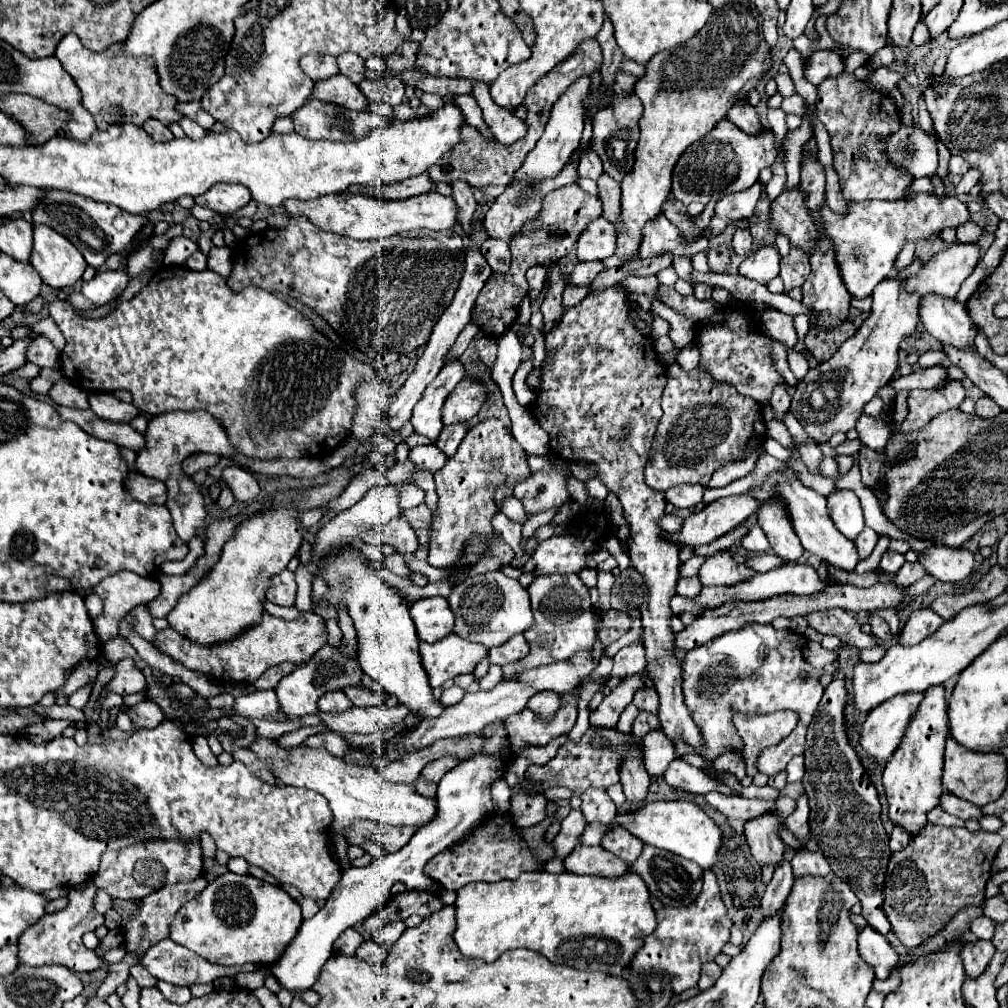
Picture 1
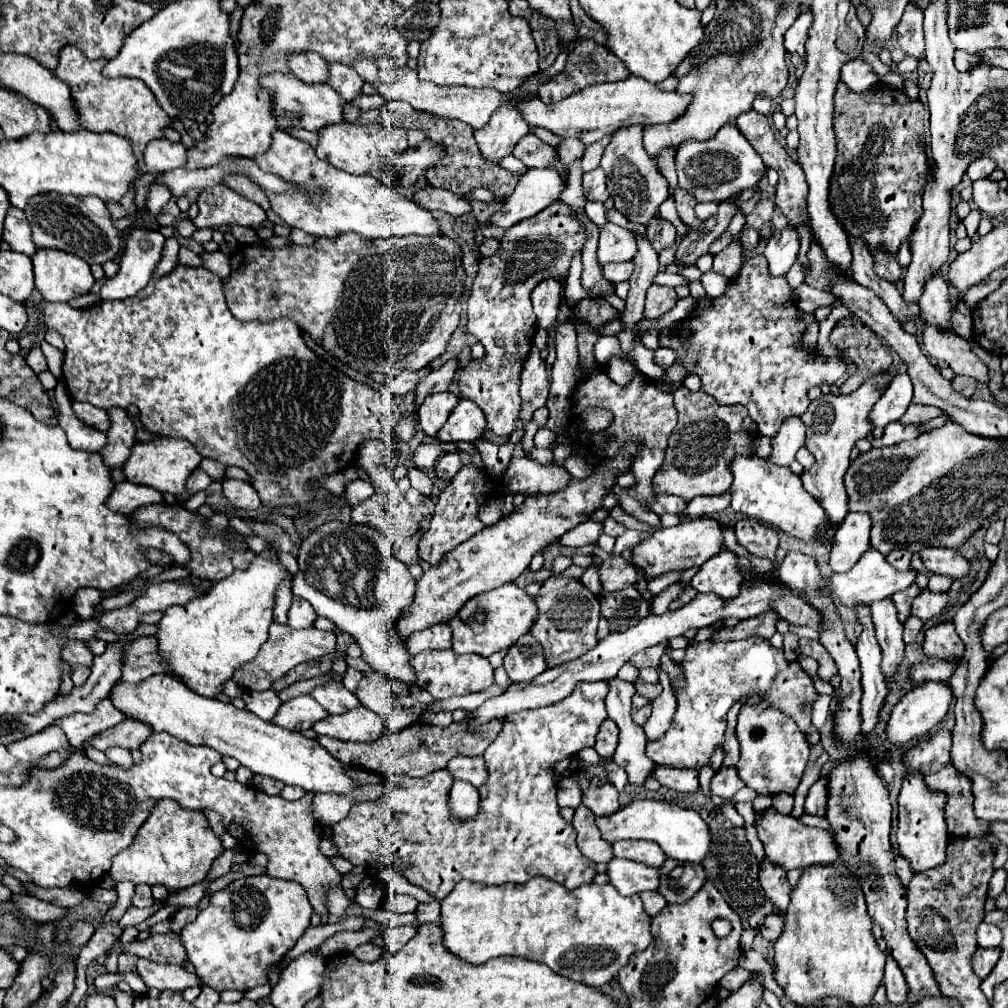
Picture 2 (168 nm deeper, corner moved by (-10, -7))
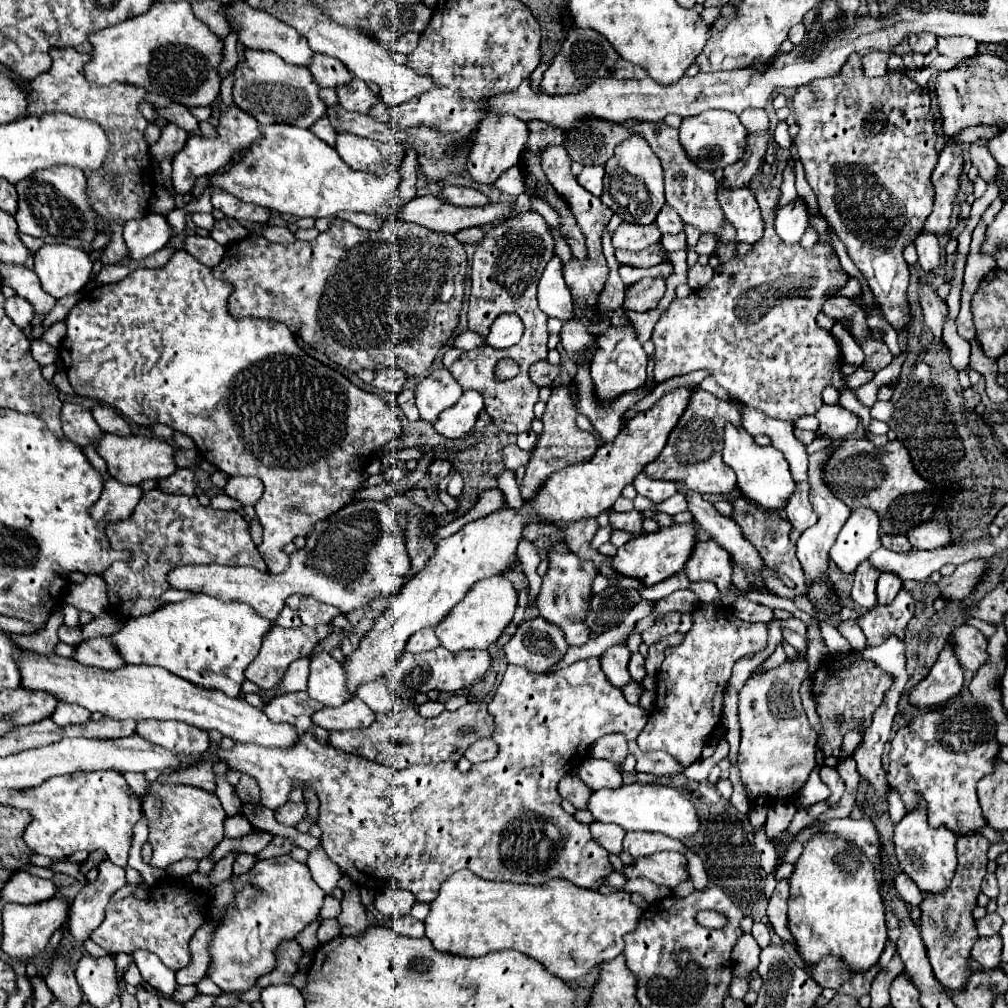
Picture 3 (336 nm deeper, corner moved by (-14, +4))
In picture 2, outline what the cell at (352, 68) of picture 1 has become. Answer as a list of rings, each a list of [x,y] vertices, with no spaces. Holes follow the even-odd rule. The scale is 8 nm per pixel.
[[[329,64],[329,84],[333,84],[333,88],[345,98],[345,100],[353,100],[355,96],[361,94],[361,86],[363,80],[361,76],[355,72],[353,66],[347,64]]]

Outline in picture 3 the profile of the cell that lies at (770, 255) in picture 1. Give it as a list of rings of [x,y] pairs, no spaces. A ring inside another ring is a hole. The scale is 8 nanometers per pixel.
[[[799,197],[779,209],[775,219],[775,229],[785,243],[797,243],[807,227],[809,227],[807,205],[803,205]]]

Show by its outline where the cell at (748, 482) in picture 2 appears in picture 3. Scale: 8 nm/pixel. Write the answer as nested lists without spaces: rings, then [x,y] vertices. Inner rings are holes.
[[[731,423],[725,425],[723,443],[725,443],[723,461],[735,471],[743,497],[749,501],[755,501],[765,509],[775,509],[775,511],[783,509],[783,505],[791,499],[791,493],[795,491],[795,481],[789,473],[789,465],[783,453],[771,445],[769,447],[757,445],[743,427],[735,427]]]

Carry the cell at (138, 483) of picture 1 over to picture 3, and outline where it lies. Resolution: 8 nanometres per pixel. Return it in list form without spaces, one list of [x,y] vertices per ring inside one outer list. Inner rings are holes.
[[[107,479],[99,501],[91,507],[91,517],[95,521],[105,519],[109,523],[123,521],[133,513],[139,499],[141,489],[137,485],[119,485],[115,479]]]

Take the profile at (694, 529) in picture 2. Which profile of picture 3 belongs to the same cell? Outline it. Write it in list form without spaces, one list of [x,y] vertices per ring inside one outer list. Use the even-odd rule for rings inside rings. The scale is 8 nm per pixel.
[[[691,523],[661,527],[657,533],[633,537],[629,543],[619,547],[617,555],[613,557],[613,571],[623,577],[633,577],[641,581],[645,587],[651,587],[675,573],[681,573],[695,543],[697,543],[697,537],[695,537],[695,527]]]

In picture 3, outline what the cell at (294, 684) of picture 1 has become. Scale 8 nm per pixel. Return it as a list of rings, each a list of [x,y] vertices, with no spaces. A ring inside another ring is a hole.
[[[307,691],[283,693],[271,699],[265,705],[265,715],[273,723],[289,723],[295,727],[299,735],[303,735],[311,727],[311,717],[315,711],[323,709],[323,705],[307,695]]]

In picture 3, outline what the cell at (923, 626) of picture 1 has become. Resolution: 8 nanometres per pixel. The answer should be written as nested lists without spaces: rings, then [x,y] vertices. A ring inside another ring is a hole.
[[[961,625],[949,639],[951,645],[955,645],[955,653],[959,657],[959,663],[971,671],[977,673],[981,665],[987,663],[989,653],[987,653],[987,637],[969,625]]]

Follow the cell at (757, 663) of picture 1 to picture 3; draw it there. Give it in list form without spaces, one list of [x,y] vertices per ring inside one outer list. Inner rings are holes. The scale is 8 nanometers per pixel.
[[[701,603],[691,619],[693,627],[685,633],[683,641],[665,649],[665,659],[657,673],[657,703],[643,733],[637,737],[641,751],[665,751],[675,757],[681,767],[689,767],[701,757],[705,741],[719,725],[723,695],[735,661],[767,645],[765,623],[745,623],[723,605]]]

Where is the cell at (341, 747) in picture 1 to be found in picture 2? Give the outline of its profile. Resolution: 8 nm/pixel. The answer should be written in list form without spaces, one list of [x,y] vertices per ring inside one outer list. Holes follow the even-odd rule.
[[[493,720],[487,724],[487,728],[479,728],[479,732],[459,732],[463,728],[463,722],[453,722],[449,728],[439,728],[433,724],[411,724],[399,732],[385,732],[379,740],[357,744],[357,742],[343,742],[327,736],[317,736],[317,742],[331,752],[337,760],[343,760],[343,764],[353,768],[363,768],[369,772],[391,776],[395,772],[407,772],[407,776],[425,776],[429,772],[435,772],[439,768],[445,768],[447,762],[455,756],[475,756],[483,758],[483,752],[495,742],[499,732],[503,730],[501,720]]]

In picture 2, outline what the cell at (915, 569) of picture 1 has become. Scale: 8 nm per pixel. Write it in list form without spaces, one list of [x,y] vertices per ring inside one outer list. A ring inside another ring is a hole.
[[[911,584],[909,588],[905,588],[905,590],[901,590],[901,592],[895,592],[895,594],[891,596],[891,600],[893,600],[895,606],[897,606],[897,612],[899,612],[899,620],[901,620],[901,622],[905,622],[905,620],[909,618],[911,600],[913,600],[915,596],[919,596],[919,594],[921,594],[921,588],[919,588],[917,584]]]

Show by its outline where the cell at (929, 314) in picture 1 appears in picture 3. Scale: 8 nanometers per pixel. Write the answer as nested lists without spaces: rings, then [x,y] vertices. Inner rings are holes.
[[[919,233],[915,237],[915,247],[919,255],[921,269],[939,269],[941,267],[941,247],[939,239],[933,233]]]

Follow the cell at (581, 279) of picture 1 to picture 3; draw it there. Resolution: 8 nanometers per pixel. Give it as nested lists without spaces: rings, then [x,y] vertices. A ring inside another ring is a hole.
[[[651,245],[643,251],[623,251],[623,249],[619,249],[619,251],[615,251],[615,257],[617,257],[619,263],[631,265],[631,267],[653,267],[653,265],[657,265],[665,259],[659,245]]]

